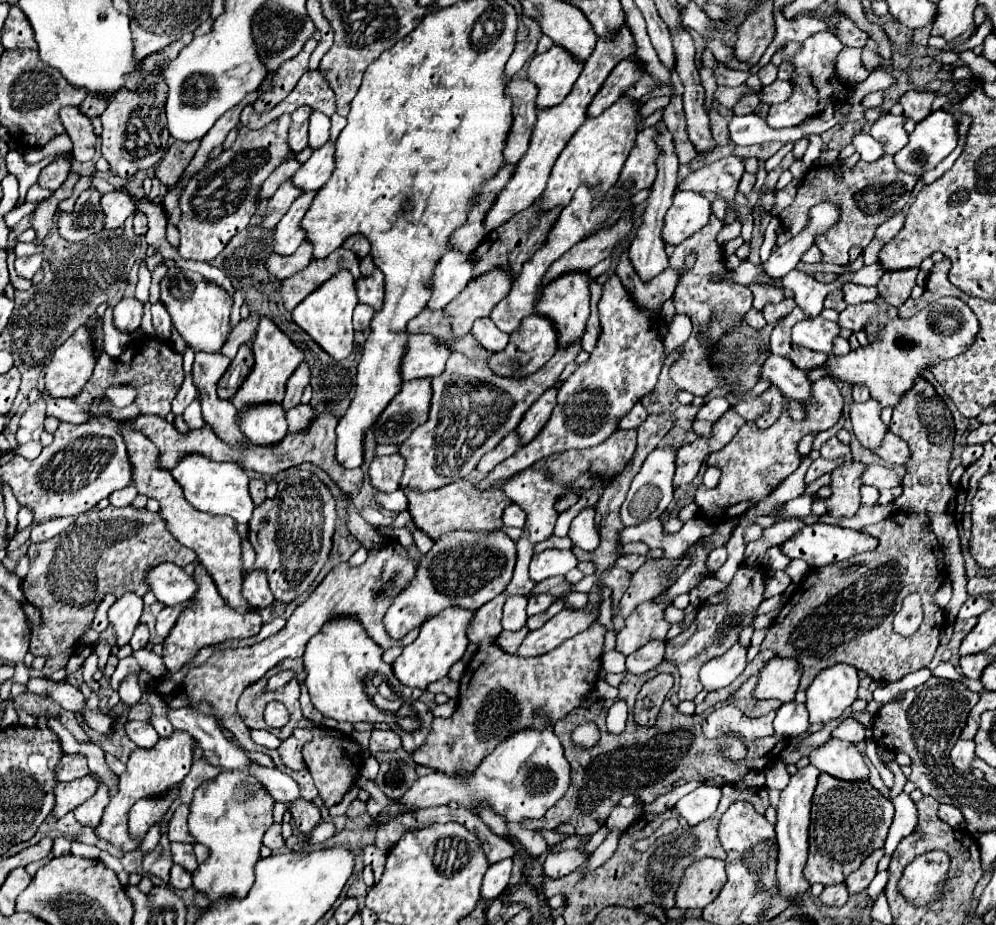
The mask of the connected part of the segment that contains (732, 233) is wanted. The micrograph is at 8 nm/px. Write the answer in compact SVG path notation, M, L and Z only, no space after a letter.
M731 222L731 224L725 224L725 226L723 226L723 230L719 232L717 244L719 244L719 246L723 246L723 244L727 244L729 240L737 238L739 234L741 234L741 224L739 224L739 222Z

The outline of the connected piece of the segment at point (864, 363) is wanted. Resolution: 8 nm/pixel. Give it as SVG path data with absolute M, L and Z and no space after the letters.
M939 298L911 318L889 320L875 342L845 356L829 356L825 366L829 366L831 376L837 376L851 386L865 384L871 390L871 398L875 398L881 408L895 408L913 388L915 380L925 376L933 364L965 352L975 340L977 330L977 318L965 302L959 298Z

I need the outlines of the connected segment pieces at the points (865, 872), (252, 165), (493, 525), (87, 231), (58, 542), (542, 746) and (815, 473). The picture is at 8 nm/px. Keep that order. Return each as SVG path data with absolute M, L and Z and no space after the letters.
M883 848L875 850L871 856L867 856L867 858L863 860L863 864L861 864L855 872L849 874L849 878L845 880L845 884L847 884L847 888L849 888L849 894L863 892L863 890L871 884L875 872L877 872L877 862L879 862L883 856L885 856L885 850L883 850Z
M283 114L259 130L241 128L231 148L217 158L209 158L193 176L183 178L183 190L179 196L181 220L177 222L177 230L181 236L179 254L185 260L213 260L237 232L247 228L257 206L257 192L261 184L291 154L287 148L289 124L289 114Z
M455 480L435 492L407 492L409 512L419 530L423 530L429 538L437 540L443 532L449 530L499 530L503 526L503 510L511 504L511 500L503 492L487 492L487 496L479 496L475 486L469 480Z
M85 190L75 202L73 212L63 212L57 220L59 236L71 242L85 240L87 236L103 230L103 210L99 208L101 194Z
M107 506L105 510L89 510L81 514L71 526L67 526L55 538L39 544L31 544L27 556L31 566L27 576L21 582L21 588L27 602L31 602L41 612L41 626L31 634L29 652L33 656L47 656L47 662L43 668L45 676L51 676L55 670L65 668L69 656L73 654L73 646L79 642L83 632L91 628L95 610L99 602L105 598L105 594L113 592L117 598L121 598L126 592L133 592L143 597L150 590L144 579L147 570L159 566L161 562L173 562L181 568L185 568L191 562L197 562L195 552L179 544L171 536L171 532L167 532L157 512L147 512L145 508L135 510L133 506L125 506L125 508Z
M545 726L545 728L525 728L519 730L515 734L511 734L509 738L505 738L481 764L479 768L471 774L471 776L443 776L441 772L431 772L423 778L417 778L413 782L413 786L397 800L393 800L379 816L373 824L379 822L387 822L389 818L397 818L403 812L415 812L421 808L431 808L431 806L443 806L449 800L455 800L459 806L463 808L471 808L471 798L475 796L475 800L479 798L481 804L491 804L491 808L495 808L495 812L503 812L503 816L507 816L507 822L523 822L523 820L535 820L541 818L551 806L555 806L555 802L567 792L569 788L569 762L563 756L563 748L561 742L557 740L553 732L553 727Z
M825 458L811 462L811 466L807 470L807 476L805 476L805 484L811 484L813 480L817 480L819 476L823 476L827 472L833 472L841 464L843 464L843 460L825 460Z

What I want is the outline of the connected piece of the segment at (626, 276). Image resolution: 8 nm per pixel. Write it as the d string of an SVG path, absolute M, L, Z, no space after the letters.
M623 250L623 254L619 256L615 274L621 278L623 286L631 292L631 296L635 296L637 304L643 304L643 308L653 308L655 314L661 314L661 304L673 296L675 284L679 282L679 270L671 266L663 274L655 276L655 280L643 282L635 272L627 250Z

